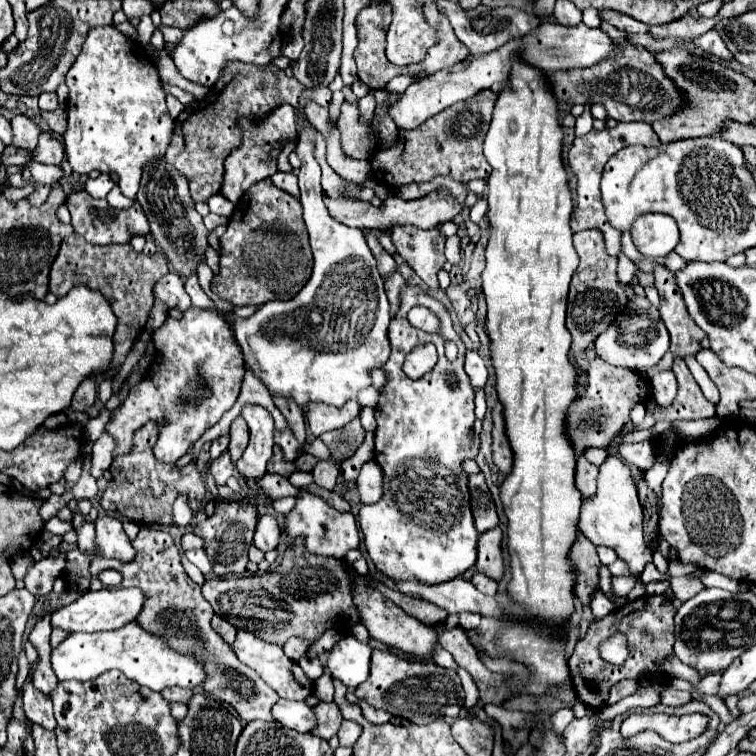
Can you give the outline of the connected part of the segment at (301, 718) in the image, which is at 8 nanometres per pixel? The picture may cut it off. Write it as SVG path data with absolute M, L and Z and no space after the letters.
M279 699L279 703L273 707L273 715L283 727L295 729L299 733L311 733L317 723L313 709L301 701Z

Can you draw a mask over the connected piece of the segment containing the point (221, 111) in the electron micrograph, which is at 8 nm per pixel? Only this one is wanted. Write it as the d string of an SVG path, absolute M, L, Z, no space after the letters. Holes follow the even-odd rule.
M229 63L225 73L215 85L215 91L209 91L205 99L187 105L181 115L175 119L173 139L169 141L165 161L177 167L189 181L191 197L195 201L207 201L221 189L223 181L223 161L233 147L241 145L241 129L235 119L241 115L267 115L273 107L281 103L289 103L297 109L303 109L307 101L317 101L321 105L331 103L331 91L323 89L305 89L297 79L289 79L285 71L265 65L263 67L263 83L261 83L261 67L247 63ZM261 89L261 91L259 91Z

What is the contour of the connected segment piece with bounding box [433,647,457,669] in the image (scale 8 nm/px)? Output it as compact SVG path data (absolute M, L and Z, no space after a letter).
M441 647L441 651L437 651L437 655L433 655L433 661L435 661L437 665L441 665L441 667L449 667L449 669L455 669L455 667L457 667L453 655L451 655L449 651L445 651L443 647Z

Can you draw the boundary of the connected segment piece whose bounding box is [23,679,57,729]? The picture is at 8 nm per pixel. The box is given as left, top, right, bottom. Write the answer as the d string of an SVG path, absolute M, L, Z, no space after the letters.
M27 679L25 687L23 687L23 703L25 703L25 715L45 727L45 729L55 729L55 717L53 717L53 703L47 695L41 695L41 691L37 691L33 687L33 683Z

